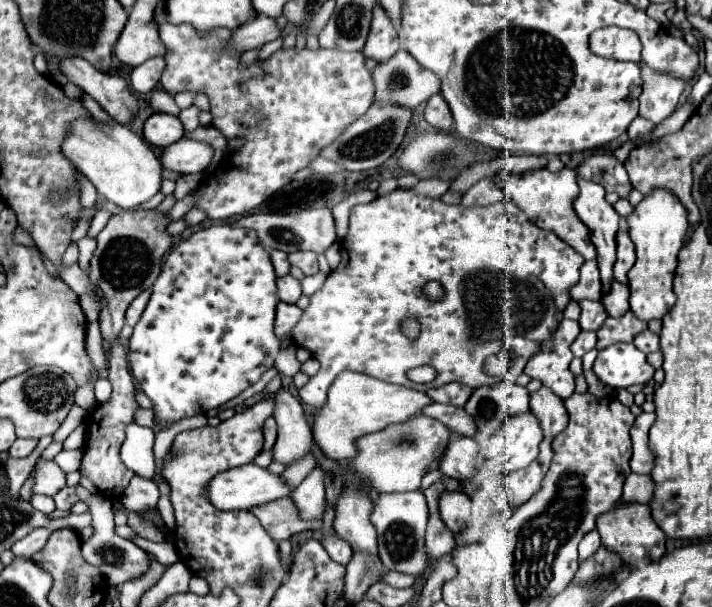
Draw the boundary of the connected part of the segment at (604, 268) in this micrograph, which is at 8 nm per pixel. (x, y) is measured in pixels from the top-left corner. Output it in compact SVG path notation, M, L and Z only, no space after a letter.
M578 177L578 185L580 185L580 195L576 197L574 201L574 209L580 217L580 221L588 227L590 231L590 239L598 251L598 269L600 269L600 277L602 277L602 295L606 295L612 287L612 281L614 281L614 273L612 273L612 267L616 263L616 233L618 233L618 227L620 227L620 215L614 211L614 207L604 199L606 191L604 187L596 185L596 183L590 183L582 177Z

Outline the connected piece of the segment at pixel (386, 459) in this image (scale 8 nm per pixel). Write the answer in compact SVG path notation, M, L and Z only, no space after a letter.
M416 415L400 425L390 425L378 433L370 433L358 439L358 455L352 459L352 469L360 479L376 487L380 493L390 491L414 491L420 489L420 481L428 471L438 469L448 441L454 431L440 421L426 415Z

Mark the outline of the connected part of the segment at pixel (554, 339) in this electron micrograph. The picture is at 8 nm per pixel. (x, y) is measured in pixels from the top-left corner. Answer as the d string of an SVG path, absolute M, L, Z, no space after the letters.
M562 319L558 331L540 347L540 351L526 363L524 373L532 379L542 381L542 385L550 387L558 397L568 399L574 393L574 375L570 371L572 351L570 345L578 337L580 325L578 321Z

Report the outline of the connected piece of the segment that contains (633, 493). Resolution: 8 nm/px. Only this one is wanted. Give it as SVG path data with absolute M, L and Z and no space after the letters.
M630 473L624 483L624 495L620 503L648 503L652 499L652 491L654 491L652 475Z

